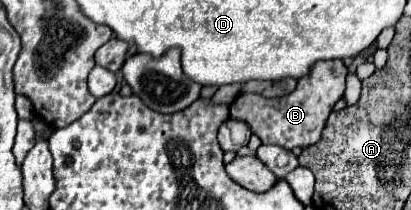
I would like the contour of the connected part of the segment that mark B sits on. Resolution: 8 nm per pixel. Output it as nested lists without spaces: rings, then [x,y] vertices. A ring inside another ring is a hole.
[[[330,59],[330,61],[318,61],[310,69],[308,75],[298,79],[298,85],[292,93],[278,97],[278,99],[266,99],[256,93],[242,93],[230,103],[230,117],[244,121],[250,125],[250,131],[260,137],[262,143],[280,145],[284,149],[294,147],[310,147],[320,141],[322,129],[326,125],[326,119],[330,111],[334,109],[336,101],[344,95],[344,81],[346,81],[348,69],[342,63],[342,59]]]

